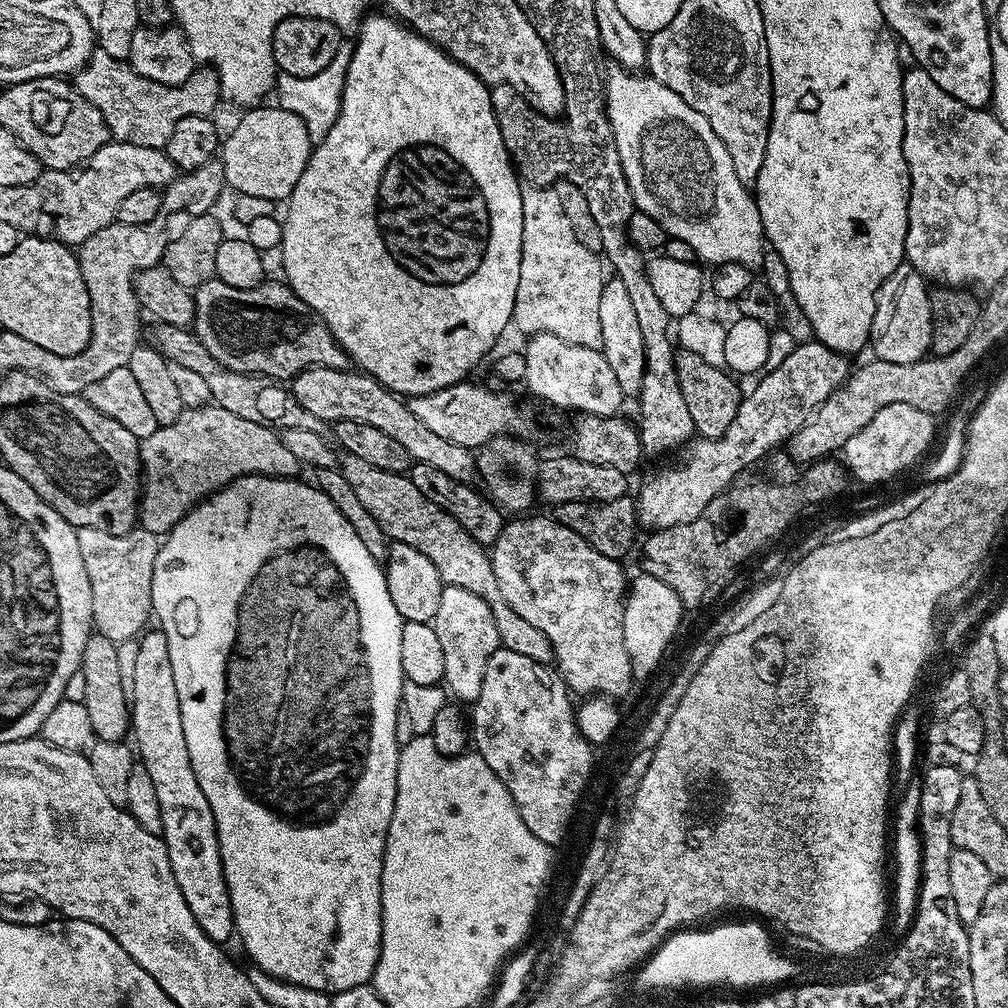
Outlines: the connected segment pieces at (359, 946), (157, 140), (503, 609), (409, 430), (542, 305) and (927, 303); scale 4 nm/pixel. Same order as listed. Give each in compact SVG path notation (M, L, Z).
M239 476L225 488L212 493L203 502L191 508L176 525L163 537L158 558L154 558L154 578L152 579L152 610L158 621L160 631L166 634L166 643L170 646L170 666L174 670L174 686L178 690L178 706L182 710L182 734L186 734L186 750L190 750L190 766L194 770L194 778L198 778L198 786L202 786L202 794L206 794L206 802L210 802L210 810L214 810L214 826L218 830L218 850L222 858L222 870L226 878L226 886L230 894L230 906L234 910L236 936L244 943L251 963L257 968L266 970L266 974L276 976L298 986L313 988L319 992L335 994L342 990L350 990L359 984L371 981L376 963L380 957L380 939L382 938L382 862L386 834L390 830L390 818L394 814L394 798L396 797L396 758L398 745L395 740L395 718L398 707L398 694L404 685L402 670L402 626L394 602L390 602L390 590L386 586L386 578L381 561L366 550L366 545L358 538L354 526L342 518L342 510L326 498L326 494L315 483L303 484L300 478L287 476Z
M99 50L93 51L92 57L89 58L87 64L79 72L75 73L74 87L80 91L82 98L86 98L91 104L98 106L102 118L106 118L108 135L113 141L161 149L170 138L170 133L174 131L174 126L179 120L191 116L211 117L213 115L212 111L216 108L216 103L221 103L222 100L220 79L212 71L211 67L201 67L199 70L193 71L192 76L186 78L180 85L173 86L144 78L132 69L131 64L110 58L110 54Z
M345 455L344 461L338 464L338 471L344 475L346 482L354 486L354 494L366 511L374 517L374 522L382 526L384 535L389 541L406 542L406 546L414 546L421 554L426 554L430 562L438 570L440 580L445 586L462 586L462 590L470 590L478 594L490 606L494 614L494 626L498 626L500 643L505 648L514 650L514 654L523 654L526 658L534 658L534 662L551 665L554 657L550 638L542 634L532 623L526 622L522 614L518 614L502 598L502 590L498 590L498 578L494 578L494 566L491 555L485 545L474 542L442 506L434 506L418 486L414 486L411 475L390 470L378 470L378 466L370 466L370 462L362 462L362 458Z
M308 368L292 377L290 391L298 406L302 406L302 410L310 410L314 418L325 422L366 422L366 426L374 426L384 431L389 438L395 438L400 445L406 446L406 454L410 454L413 462L434 466L455 480L468 482L473 479L471 476L476 472L473 449L463 448L458 446L458 442L450 442L439 434L434 434L414 415L401 397L390 389L383 388L373 376L365 376L359 370Z
M524 184L520 193L522 262L512 311L514 328L523 334L549 332L571 344L600 349L602 326L598 323L598 298L602 298L606 279L601 257L578 242L555 187L539 188Z
M902 263L882 286L876 295L874 322L870 337L871 355L886 362L918 362L929 355L932 343L932 297L929 281L922 273L914 270L910 263Z

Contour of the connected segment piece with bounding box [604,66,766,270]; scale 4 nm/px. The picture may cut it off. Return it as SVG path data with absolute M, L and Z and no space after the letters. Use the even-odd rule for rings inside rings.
M612 66L612 69L609 72L607 69L606 72L604 94L608 106L608 121L612 127L614 142L618 146L618 158L622 162L626 182L630 186L633 205L639 211L650 214L650 218L654 218L654 222L660 223L662 230L666 230L671 239L681 240L689 246L694 246L696 255L701 261L709 260L709 265L715 266L737 260L738 263L746 265L747 268L759 269L766 251L766 241L756 198L738 178L738 174L734 170L734 158L730 158L730 150L726 150L722 138L718 138L718 134L714 134L714 126L710 126L710 122L706 122L706 118L702 118L702 114L698 114L698 110L694 110L694 106L686 106L686 102L682 102L682 98L678 98L678 94L674 94L674 90L670 90L670 86L662 86L662 82L658 82L650 74L633 74L623 67Z

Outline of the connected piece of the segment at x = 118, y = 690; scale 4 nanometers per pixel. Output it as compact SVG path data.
M93 631L86 638L86 650L82 650L79 672L86 678L84 705L90 714L90 726L96 740L123 741L130 732L130 692L126 687L126 664L120 661L121 645Z

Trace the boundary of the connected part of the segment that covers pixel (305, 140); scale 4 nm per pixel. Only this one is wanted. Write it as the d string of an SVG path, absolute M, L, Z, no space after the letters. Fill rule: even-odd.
M252 106L245 111L248 113L233 126L232 133L223 137L218 159L224 167L224 183L233 188L233 193L284 202L294 186L298 186L314 142L306 134L306 122L298 114L290 114L290 110L278 106L264 107Z

